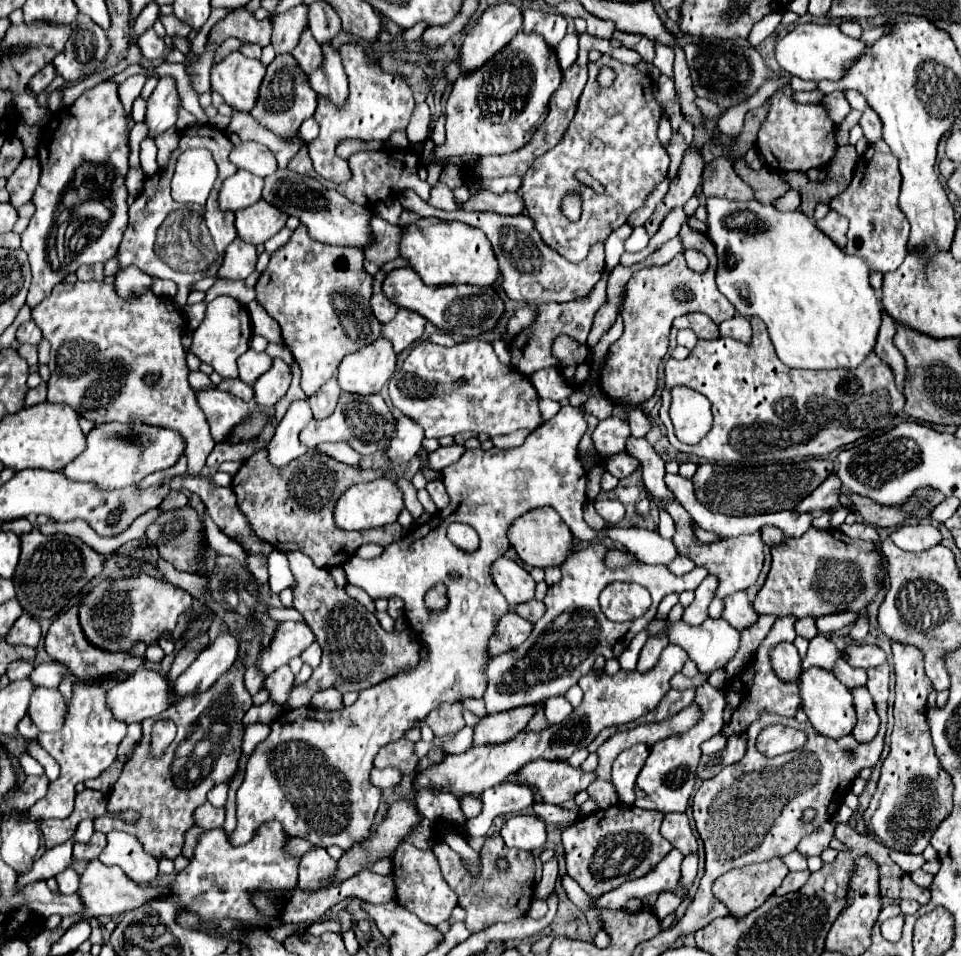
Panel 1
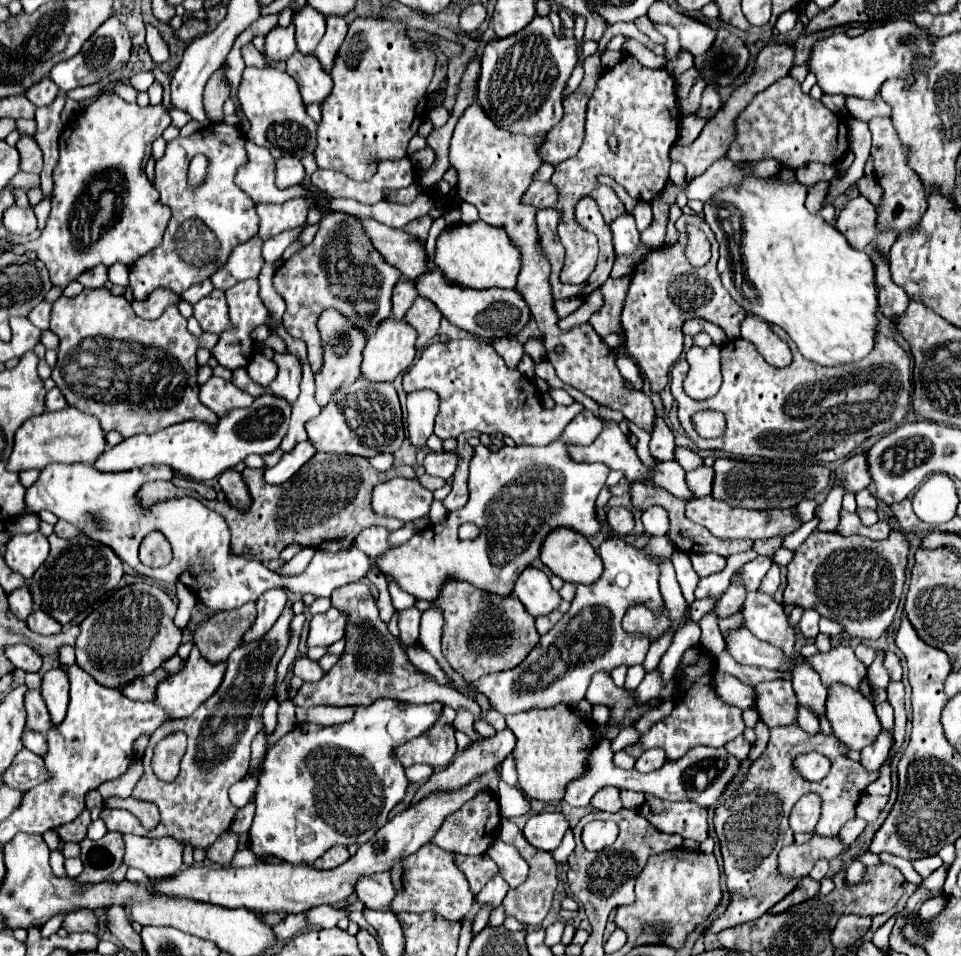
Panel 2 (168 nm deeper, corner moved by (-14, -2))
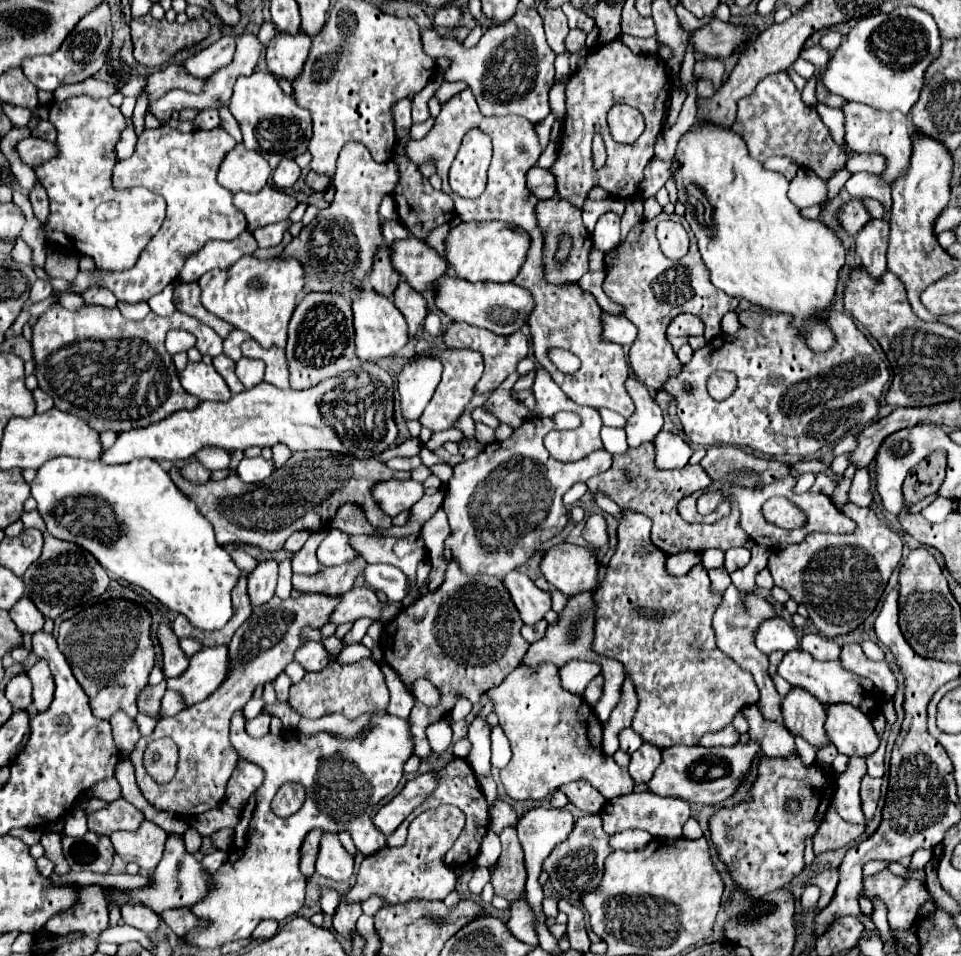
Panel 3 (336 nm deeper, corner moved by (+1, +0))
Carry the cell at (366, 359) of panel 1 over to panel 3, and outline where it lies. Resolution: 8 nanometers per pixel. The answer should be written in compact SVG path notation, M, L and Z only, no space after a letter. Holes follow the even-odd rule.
M370 286L360 290L358 294L352 294L352 310L354 310L354 328L356 328L354 344L356 344L356 356L360 360L376 364L382 358L400 352L400 348L408 342L408 328L400 310L396 310L392 300L376 294Z

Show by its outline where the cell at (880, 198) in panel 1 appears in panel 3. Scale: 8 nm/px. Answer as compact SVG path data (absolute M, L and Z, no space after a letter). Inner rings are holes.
M848 102L844 106L846 114L846 144L856 154L880 154L886 158L886 170L880 174L884 184L894 184L900 176L906 174L912 158L912 134L910 134L910 118L900 112L884 112L866 104Z

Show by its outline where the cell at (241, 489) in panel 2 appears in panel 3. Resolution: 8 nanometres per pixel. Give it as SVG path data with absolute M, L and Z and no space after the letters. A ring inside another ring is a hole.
M200 450L196 458L208 470L224 470L230 464L230 456L224 450Z

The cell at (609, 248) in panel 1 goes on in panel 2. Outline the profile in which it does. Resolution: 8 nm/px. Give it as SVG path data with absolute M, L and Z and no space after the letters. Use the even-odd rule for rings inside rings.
M623 214L611 222L611 232L613 232L613 246L615 254L631 254L635 258L635 264L643 260L645 254L649 254L653 248L641 244L639 232L635 228L635 220L631 214Z

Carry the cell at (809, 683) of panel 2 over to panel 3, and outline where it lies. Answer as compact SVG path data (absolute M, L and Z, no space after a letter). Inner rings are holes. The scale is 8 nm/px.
M792 688L782 700L782 716L784 724L792 734L800 734L814 748L828 744L828 736L824 732L826 706L816 702L812 694L802 688Z

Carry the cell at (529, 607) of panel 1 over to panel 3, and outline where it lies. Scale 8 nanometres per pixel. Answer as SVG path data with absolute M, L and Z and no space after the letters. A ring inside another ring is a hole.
M540 620L540 622L536 622L534 626L522 626L522 636L524 636L524 640L530 642L530 644L536 642L536 640L540 640L540 638L544 636L546 626L548 626L546 620Z

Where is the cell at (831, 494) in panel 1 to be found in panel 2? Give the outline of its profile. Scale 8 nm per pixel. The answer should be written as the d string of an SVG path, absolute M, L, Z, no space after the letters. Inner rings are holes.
M867 452L855 454L851 458L847 458L839 468L837 474L845 478L845 490L853 490L859 492L863 488L867 488L871 484L871 474L867 470Z

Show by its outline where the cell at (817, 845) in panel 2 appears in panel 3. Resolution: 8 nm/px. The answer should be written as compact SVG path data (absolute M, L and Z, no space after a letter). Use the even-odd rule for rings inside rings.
M828 808L824 822L820 824L820 830L814 834L812 838L812 846L814 846L814 854L822 854L828 850L836 850L842 848L854 840L858 840L858 836L864 832L864 824L860 826L852 826L848 822L844 822L834 808Z

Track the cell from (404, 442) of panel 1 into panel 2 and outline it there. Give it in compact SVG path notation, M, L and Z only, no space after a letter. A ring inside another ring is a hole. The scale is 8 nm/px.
M431 390L411 392L407 396L407 428L413 446L425 446L425 440L433 434L435 416L439 414L439 396Z

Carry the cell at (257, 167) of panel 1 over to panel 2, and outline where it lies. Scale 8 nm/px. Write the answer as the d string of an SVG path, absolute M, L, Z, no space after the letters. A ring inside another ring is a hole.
M283 156L277 160L277 186L289 188L295 184L301 184L305 178L305 168L299 158L295 156Z

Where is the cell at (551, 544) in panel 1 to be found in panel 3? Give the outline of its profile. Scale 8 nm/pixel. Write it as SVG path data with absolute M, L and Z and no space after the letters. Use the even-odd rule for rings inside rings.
M562 542L548 548L542 556L540 570L548 584L566 596L574 596L598 586L598 560L590 550Z

